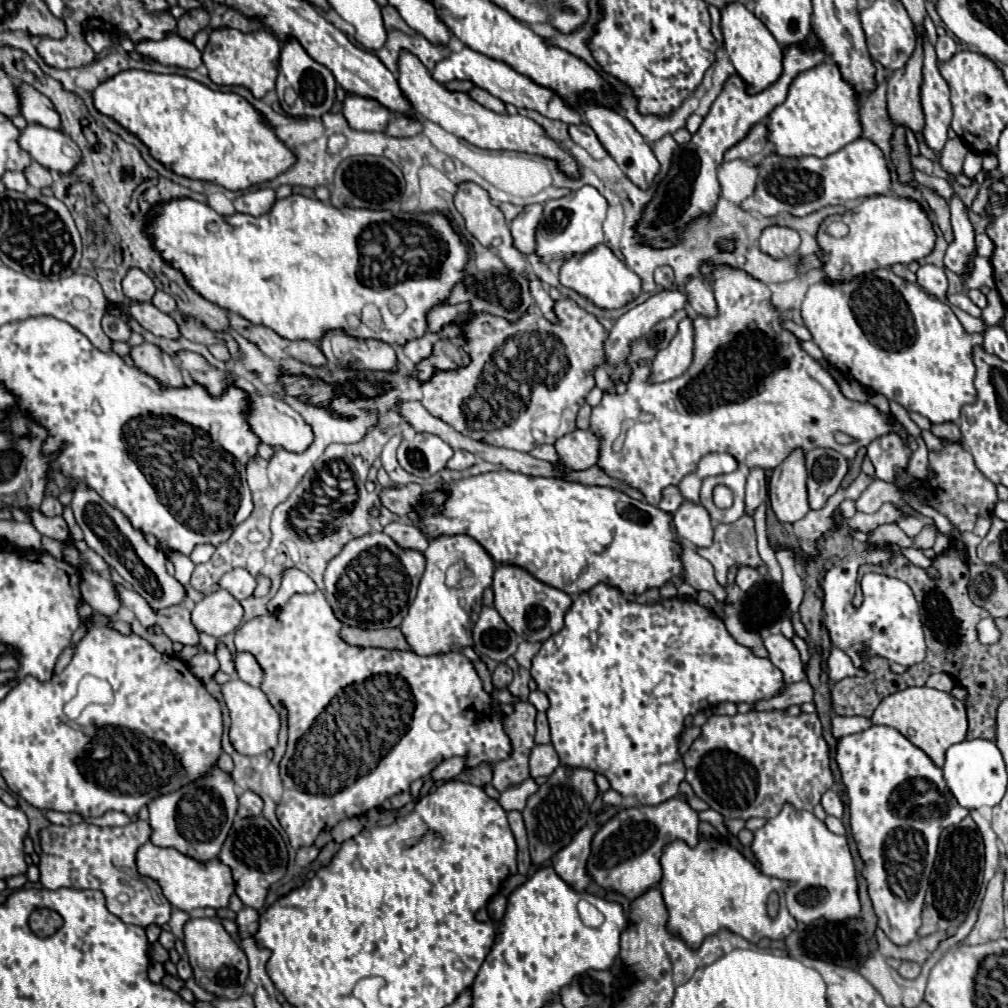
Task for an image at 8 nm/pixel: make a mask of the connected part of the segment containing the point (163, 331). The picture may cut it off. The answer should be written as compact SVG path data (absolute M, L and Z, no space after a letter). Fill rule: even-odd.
M129 302L129 314L145 330L151 330L157 336L165 336L165 338L171 338L171 340L177 340L181 336L177 322L169 314L157 310L151 302L143 302L143 304Z

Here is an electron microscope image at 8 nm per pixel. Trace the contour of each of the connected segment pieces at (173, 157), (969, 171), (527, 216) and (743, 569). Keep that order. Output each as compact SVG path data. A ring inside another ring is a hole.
M125 70L101 82L93 90L93 98L95 108L101 114L115 118L121 126L139 136L155 160L159 160L165 168L173 170L175 174L191 180L213 182L237 192L269 182L297 162L295 154L277 138L273 126L265 120L265 116L257 108L253 108L253 104L249 104L243 96L235 92L211 90L205 84L191 80L187 76Z
M969 151L963 163L963 174L969 179L975 178L976 174L982 170L982 156Z
M529 204L523 212L511 222L511 234L515 246L527 256L535 250L535 228L543 216L543 204Z
M741 564L741 566L739 566L739 570L737 570L737 584L739 584L741 590L749 590L749 588L755 584L757 578L759 578L757 568L747 566L747 564Z

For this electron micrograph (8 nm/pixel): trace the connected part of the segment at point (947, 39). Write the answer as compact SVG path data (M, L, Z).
M949 34L939 36L939 40L935 44L935 52L937 52L939 60L949 60L957 52L957 44L955 44L953 36L949 36Z

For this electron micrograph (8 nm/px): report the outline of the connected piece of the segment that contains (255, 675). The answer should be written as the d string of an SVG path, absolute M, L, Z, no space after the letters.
M237 652L235 654L235 670L237 670L237 678L251 684L251 686L259 686L263 680L263 670L257 664L255 656L249 652Z

